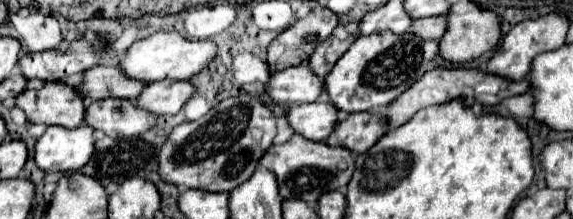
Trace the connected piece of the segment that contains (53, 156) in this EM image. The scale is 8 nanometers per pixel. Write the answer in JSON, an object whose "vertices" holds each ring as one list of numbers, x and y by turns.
{"vertices":[[81,125,77,129,47,127,35,143,33,159,45,173,79,171,93,155,93,129]]}

